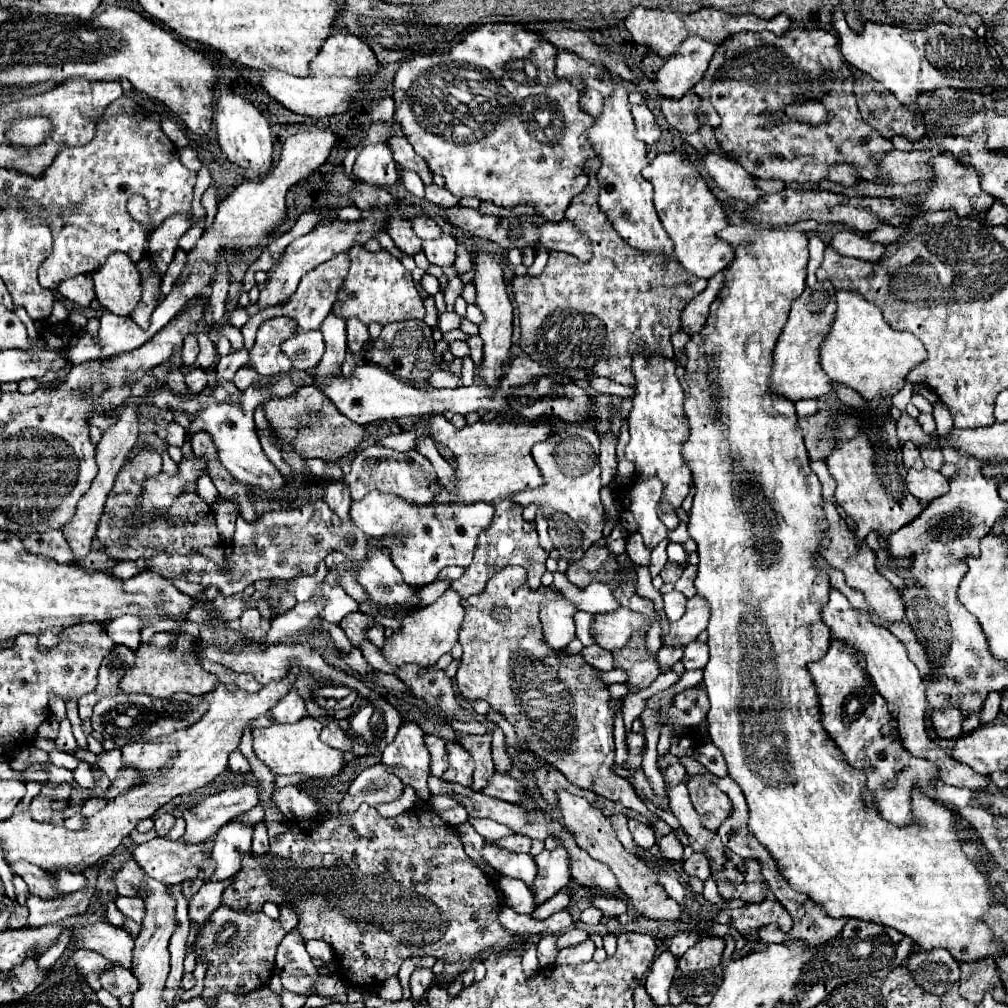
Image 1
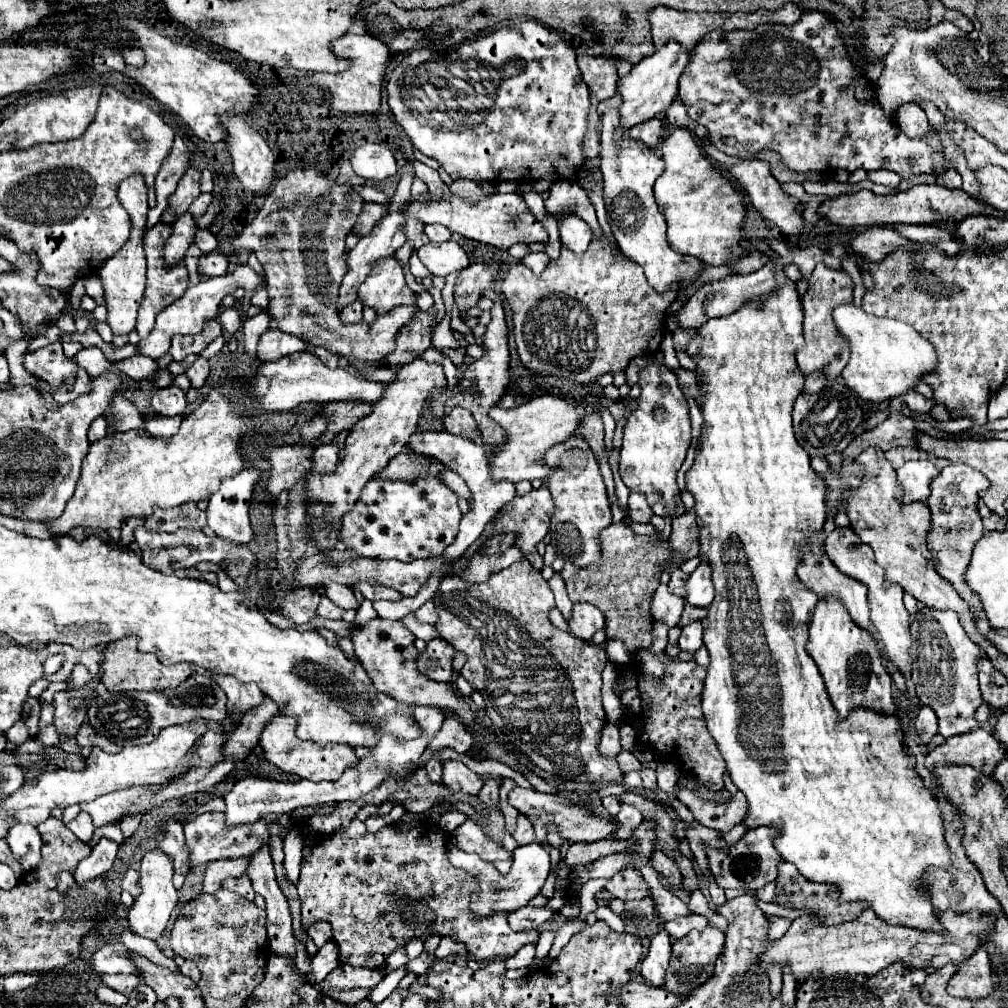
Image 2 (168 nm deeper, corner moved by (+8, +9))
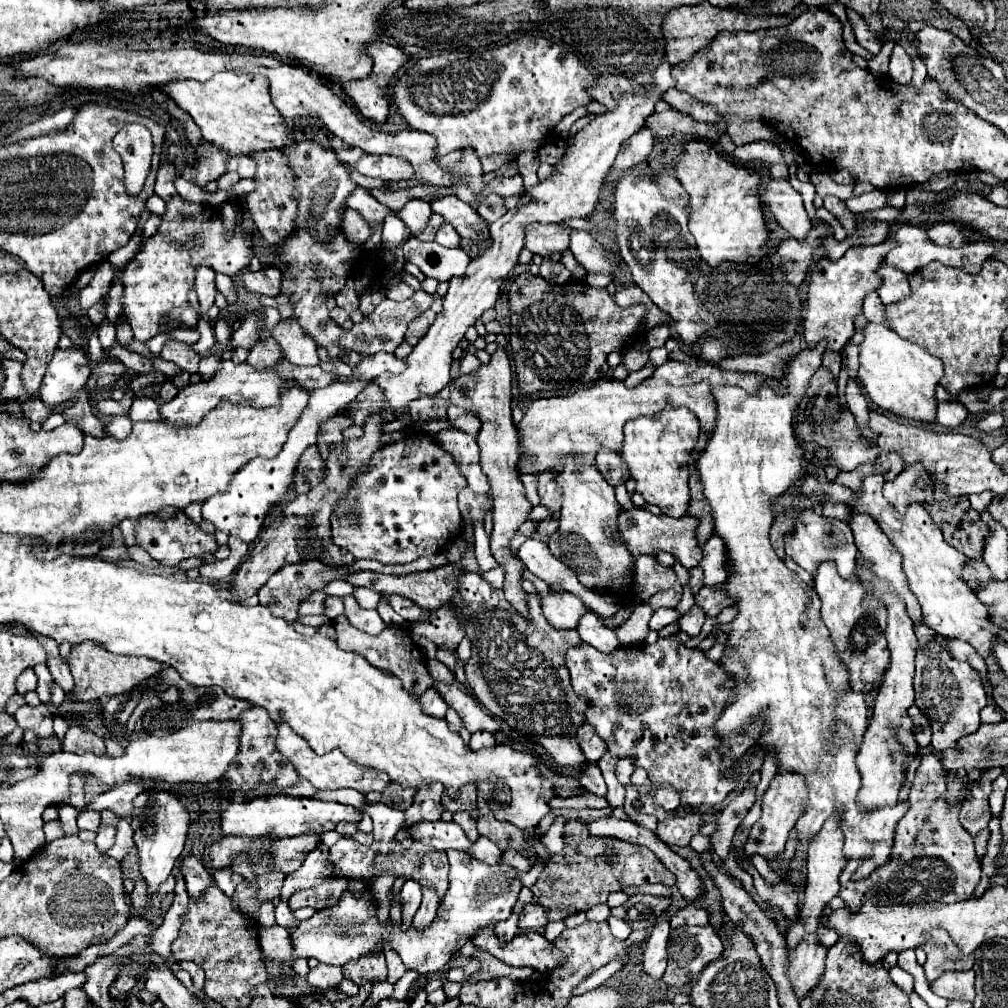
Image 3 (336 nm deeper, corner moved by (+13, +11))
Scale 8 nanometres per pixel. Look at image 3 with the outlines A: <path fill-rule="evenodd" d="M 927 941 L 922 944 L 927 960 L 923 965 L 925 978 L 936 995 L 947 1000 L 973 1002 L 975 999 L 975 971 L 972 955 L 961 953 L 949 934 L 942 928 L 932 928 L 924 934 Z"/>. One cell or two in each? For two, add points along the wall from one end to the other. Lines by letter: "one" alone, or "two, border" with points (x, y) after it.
A: two, border (972, 969), (947, 969), (930, 983)

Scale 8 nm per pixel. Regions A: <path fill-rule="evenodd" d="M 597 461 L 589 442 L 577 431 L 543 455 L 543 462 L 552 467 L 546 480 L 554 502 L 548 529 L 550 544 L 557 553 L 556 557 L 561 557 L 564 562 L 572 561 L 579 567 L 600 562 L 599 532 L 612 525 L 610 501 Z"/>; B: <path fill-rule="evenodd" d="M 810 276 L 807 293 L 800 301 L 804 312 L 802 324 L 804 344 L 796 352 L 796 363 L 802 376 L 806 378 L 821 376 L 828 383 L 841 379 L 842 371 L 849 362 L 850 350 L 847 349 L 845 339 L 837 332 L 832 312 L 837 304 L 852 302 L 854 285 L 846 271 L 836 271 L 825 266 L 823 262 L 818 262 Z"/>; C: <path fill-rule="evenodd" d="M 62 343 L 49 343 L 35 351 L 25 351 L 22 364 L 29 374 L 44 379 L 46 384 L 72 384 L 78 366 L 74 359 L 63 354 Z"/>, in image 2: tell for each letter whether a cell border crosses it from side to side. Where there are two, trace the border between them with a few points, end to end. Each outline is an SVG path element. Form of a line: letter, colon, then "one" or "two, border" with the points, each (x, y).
A: one
B: one
C: one

